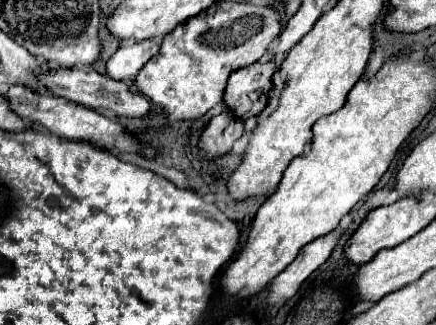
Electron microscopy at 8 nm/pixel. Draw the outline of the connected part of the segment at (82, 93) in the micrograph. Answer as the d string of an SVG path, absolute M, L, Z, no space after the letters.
M59 67L49 73L37 73L37 79L53 95L65 97L65 99L85 105L89 109L105 109L105 111L115 113L117 117L145 117L149 113L149 103L139 93L133 93L127 83L109 79L107 75L99 75L93 69L77 69L77 67L61 69Z

